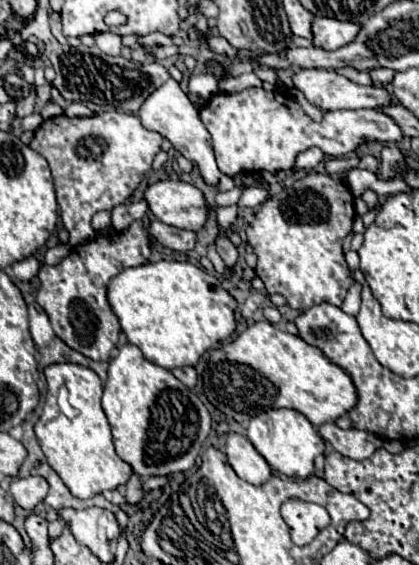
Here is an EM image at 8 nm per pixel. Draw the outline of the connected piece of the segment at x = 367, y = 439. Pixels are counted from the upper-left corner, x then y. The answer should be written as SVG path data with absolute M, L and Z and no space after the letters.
M323 423L317 431L323 439L327 439L333 445L335 451L351 459L369 459L383 445L383 441L373 433L359 429L345 431L339 429L335 423Z

